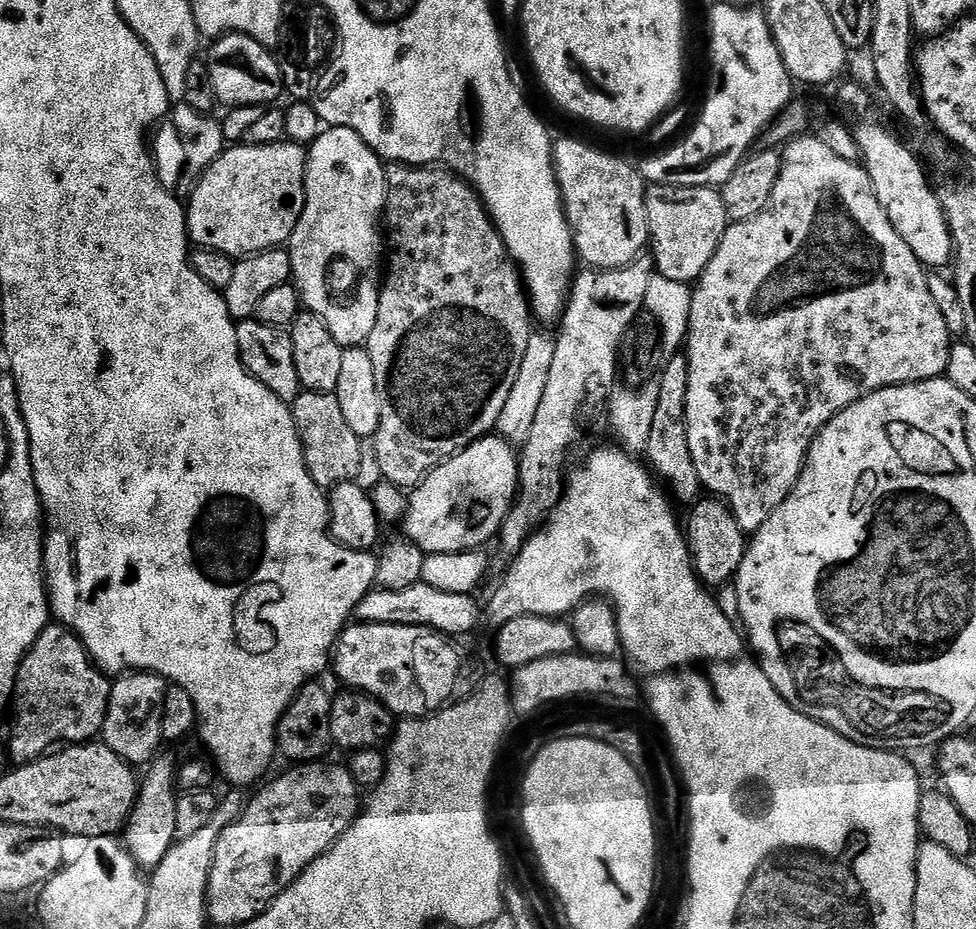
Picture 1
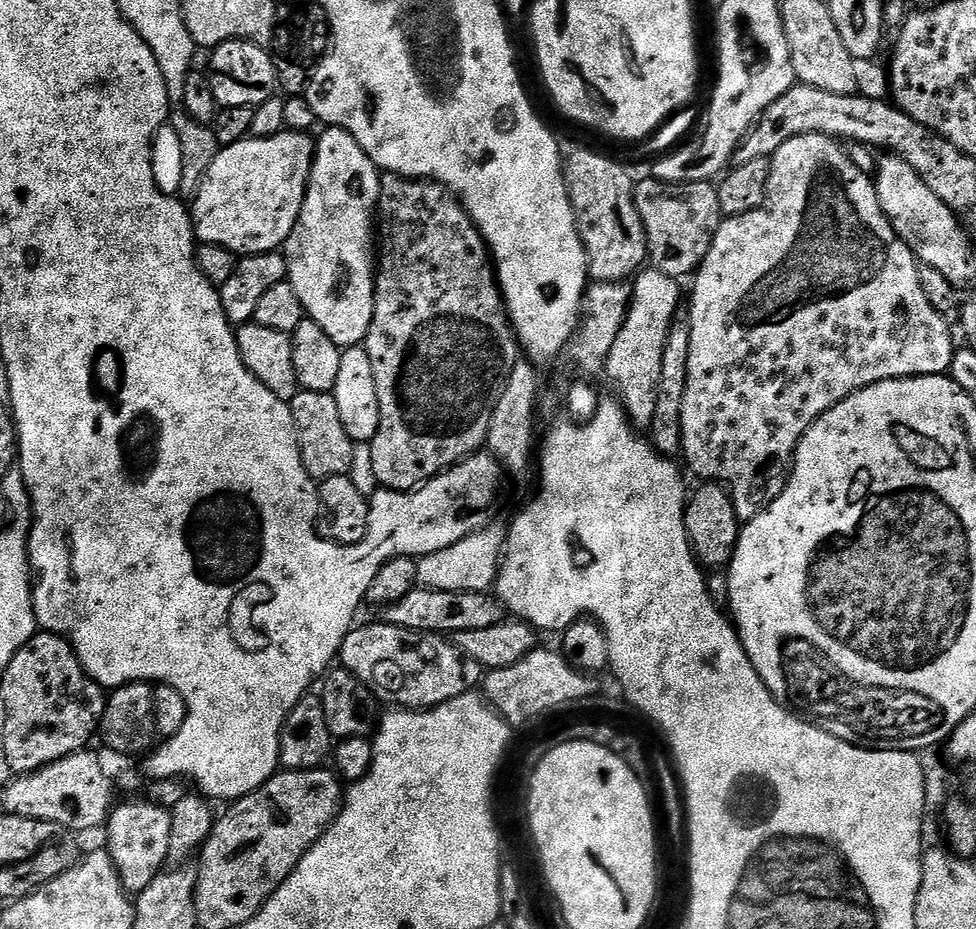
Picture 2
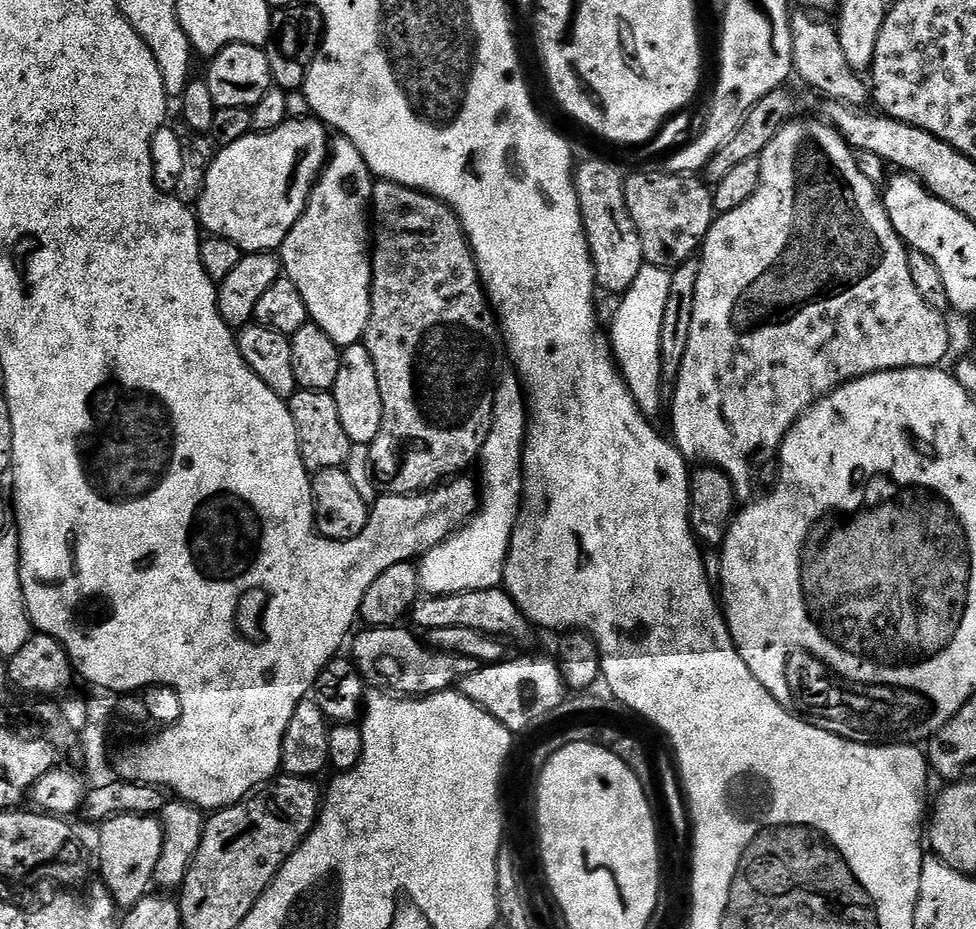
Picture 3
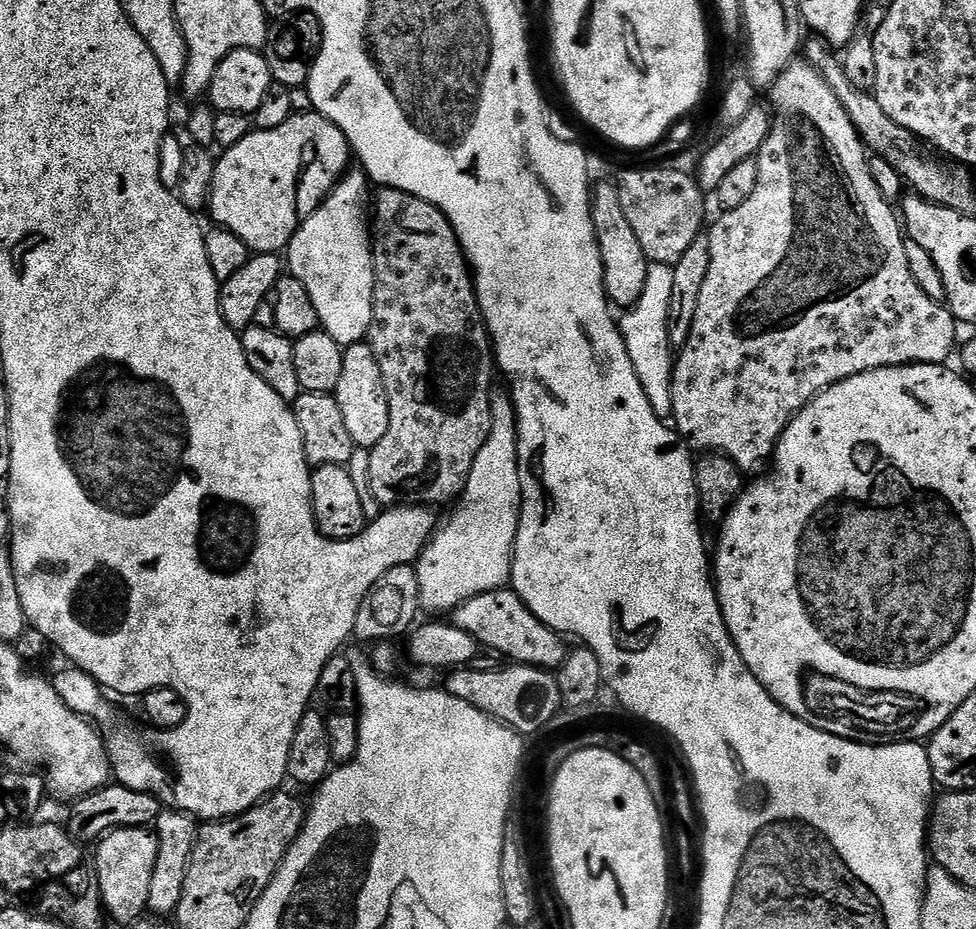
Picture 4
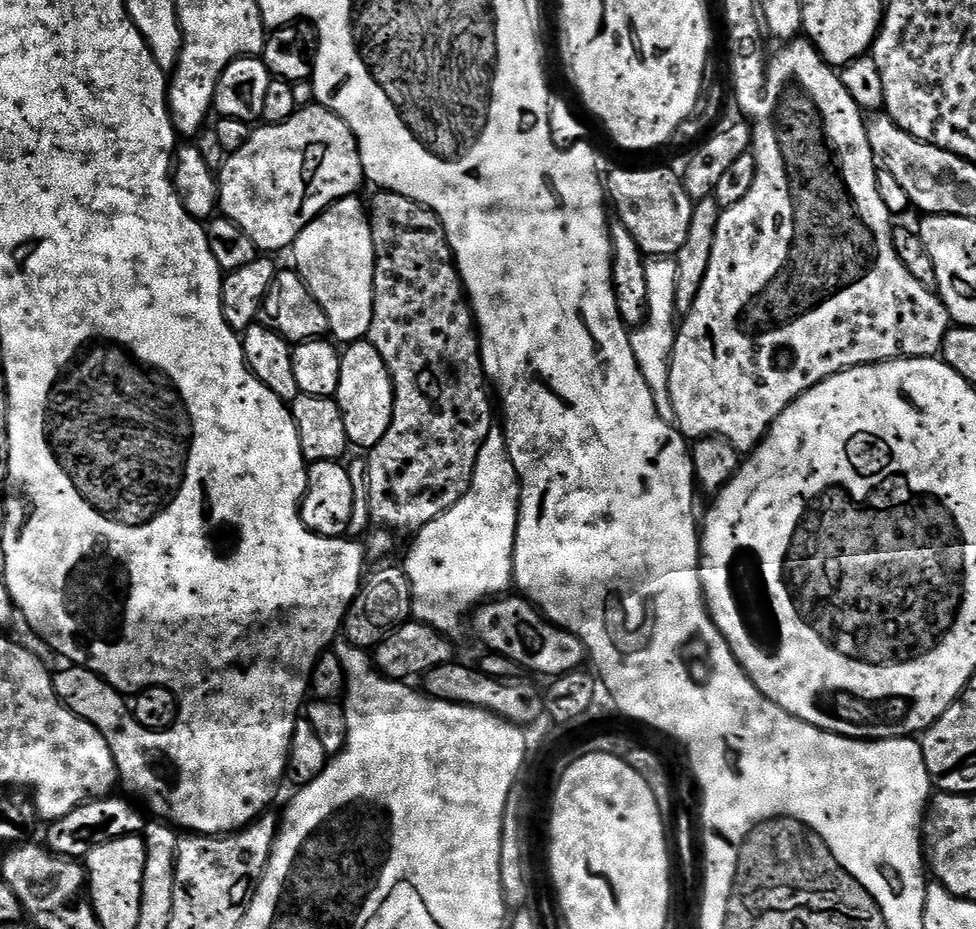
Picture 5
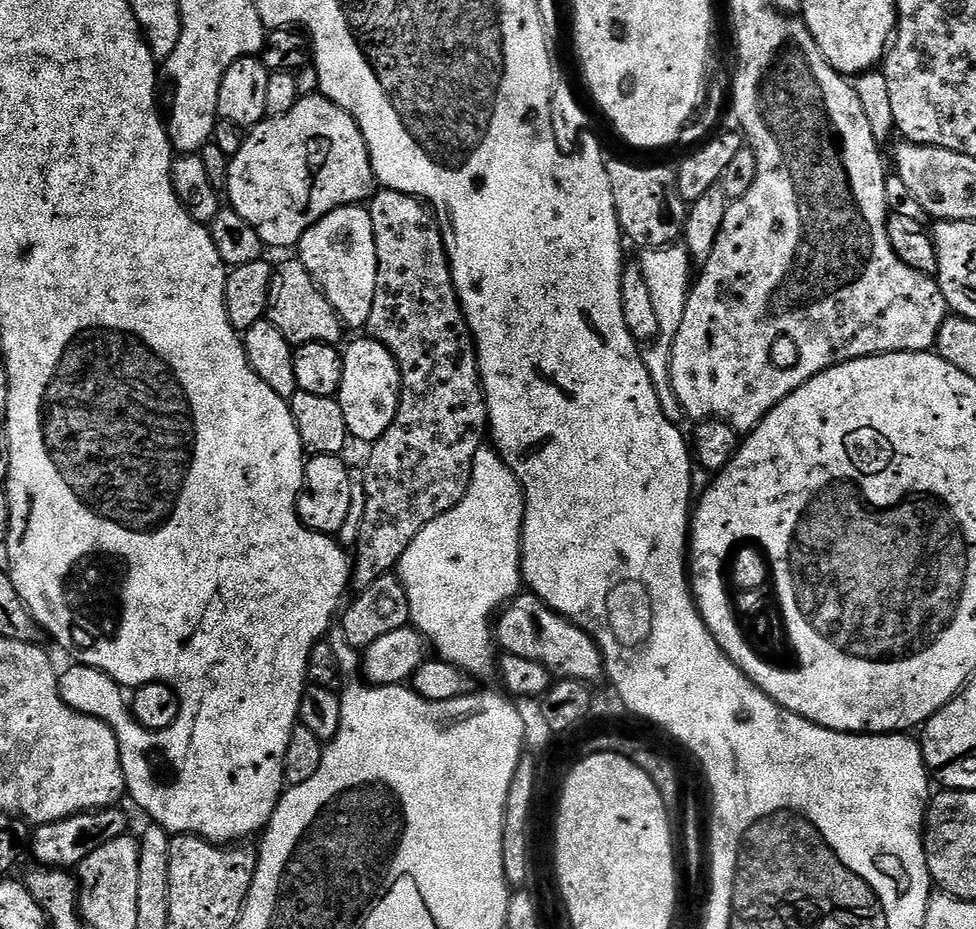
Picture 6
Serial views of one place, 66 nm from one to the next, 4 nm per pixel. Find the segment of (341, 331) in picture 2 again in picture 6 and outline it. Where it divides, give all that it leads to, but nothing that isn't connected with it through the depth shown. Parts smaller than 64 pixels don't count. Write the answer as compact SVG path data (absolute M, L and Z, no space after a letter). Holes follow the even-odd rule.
M349 206L336 208L326 214L300 239L298 259L304 269L312 275L316 287L324 293L324 297L332 303L340 316L341 325L363 329L370 318L370 310L374 306L374 290L378 282L378 254L374 246L374 226L370 222L367 207Z

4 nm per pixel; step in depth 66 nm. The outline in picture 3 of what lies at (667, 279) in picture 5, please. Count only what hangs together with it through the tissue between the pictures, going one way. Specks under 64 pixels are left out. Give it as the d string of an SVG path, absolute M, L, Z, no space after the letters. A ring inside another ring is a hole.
M633 286L623 293L620 309L616 312L616 317L612 320L612 332L610 331L610 343L612 345L612 354L620 373L624 375L624 380L628 383L630 394L635 396L637 404L649 418L660 412L660 399L665 399L666 388L664 392L664 355L662 354L662 320L666 314L667 291L660 290L655 292L652 288L644 288L639 292L639 287Z

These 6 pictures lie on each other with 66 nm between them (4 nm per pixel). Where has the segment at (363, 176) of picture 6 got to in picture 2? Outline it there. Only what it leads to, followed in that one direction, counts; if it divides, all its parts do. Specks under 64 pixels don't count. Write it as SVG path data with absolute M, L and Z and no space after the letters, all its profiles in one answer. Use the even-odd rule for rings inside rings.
M281 130L275 136L245 138L237 144L221 147L190 204L197 241L200 244L222 246L240 258L267 256L283 249L300 220L304 195L308 193L312 157L316 154L313 137L310 137L308 132Z

